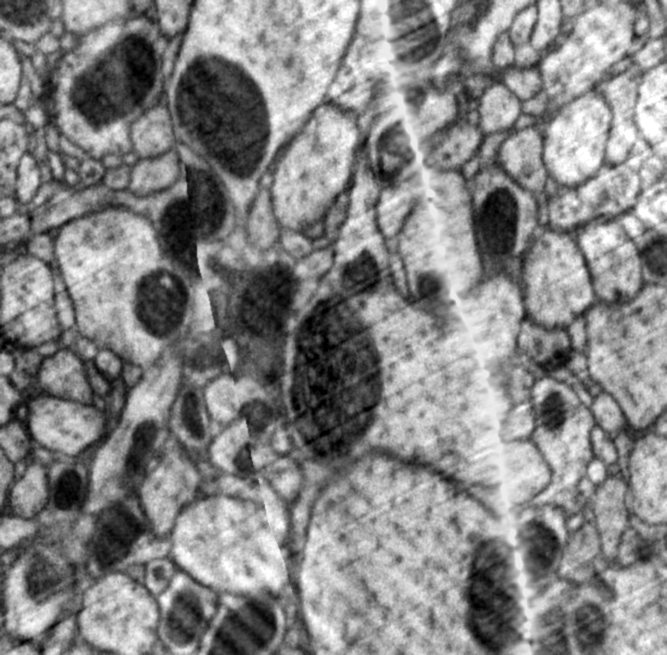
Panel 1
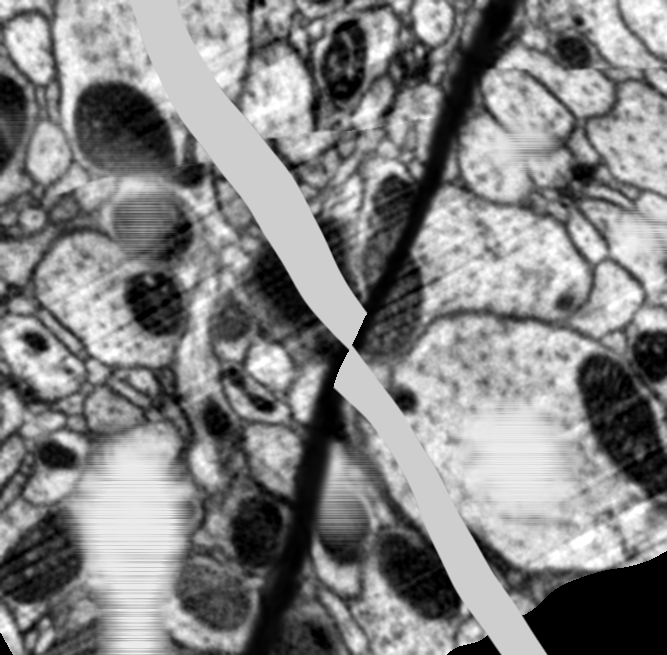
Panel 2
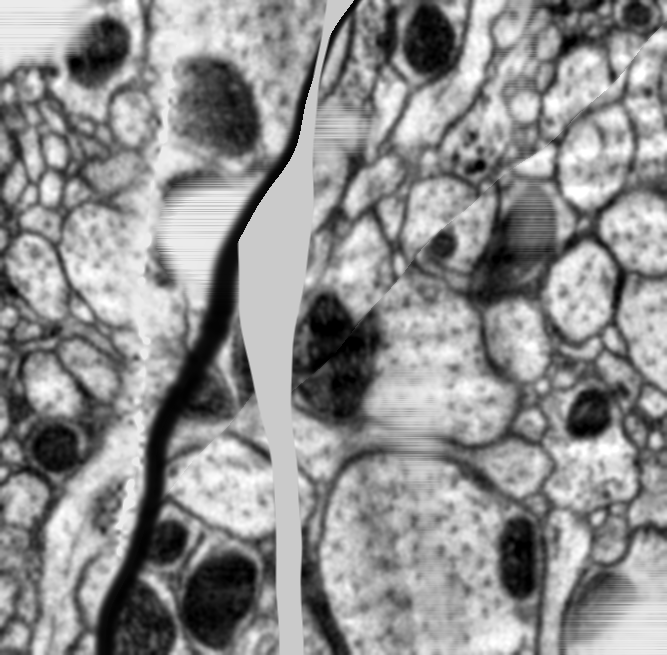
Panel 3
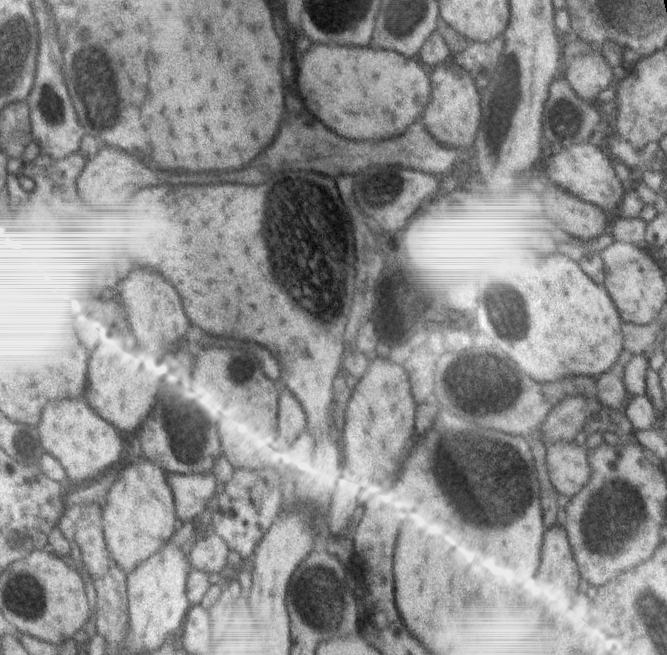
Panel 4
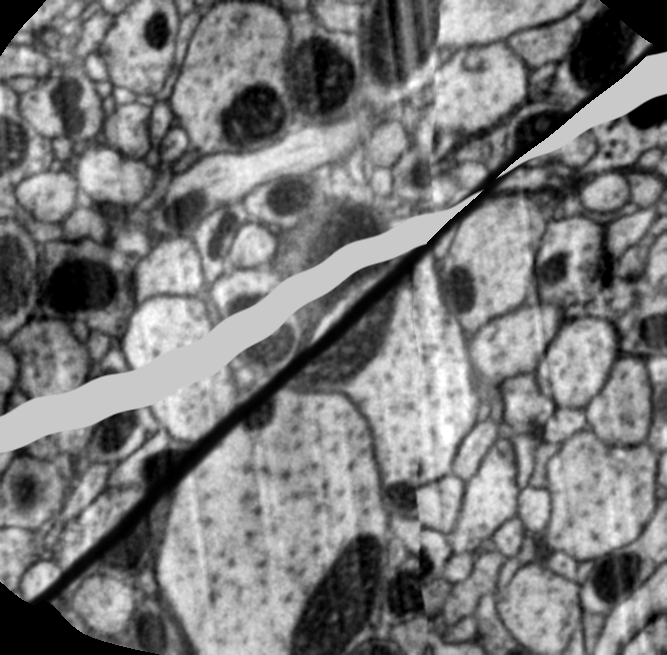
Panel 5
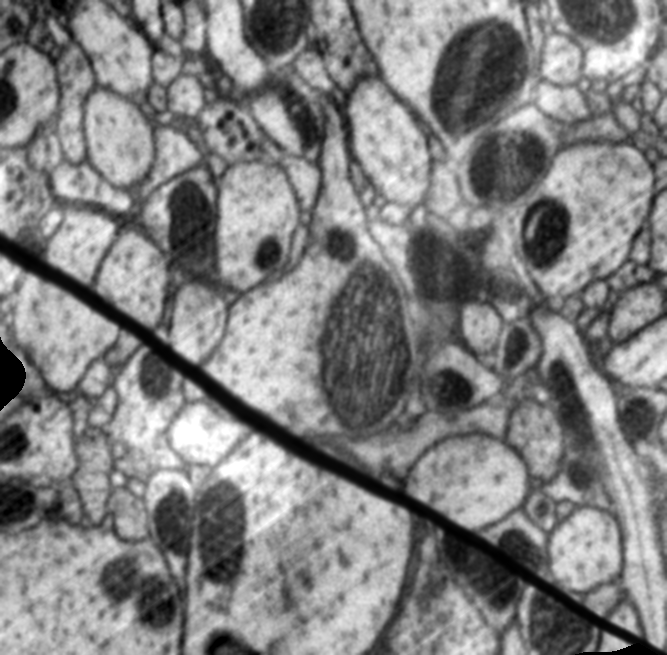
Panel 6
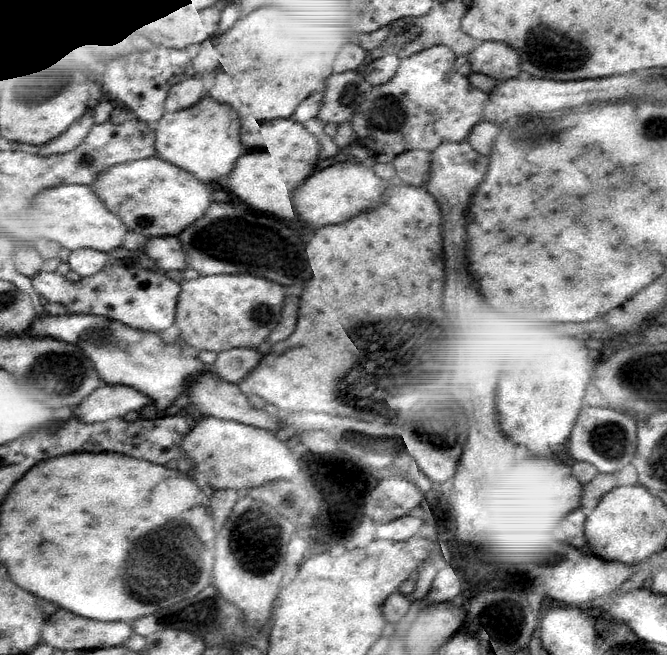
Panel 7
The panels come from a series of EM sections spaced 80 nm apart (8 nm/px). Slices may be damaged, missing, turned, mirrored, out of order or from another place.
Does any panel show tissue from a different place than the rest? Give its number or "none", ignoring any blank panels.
none

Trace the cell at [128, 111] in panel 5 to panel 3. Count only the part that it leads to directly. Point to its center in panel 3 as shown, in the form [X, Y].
[95, 370]

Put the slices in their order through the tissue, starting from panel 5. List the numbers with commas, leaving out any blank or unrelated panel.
5, 2, 1, 6, 4, 3, 7

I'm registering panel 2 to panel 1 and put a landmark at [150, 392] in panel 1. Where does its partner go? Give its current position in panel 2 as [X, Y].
[197, 390]

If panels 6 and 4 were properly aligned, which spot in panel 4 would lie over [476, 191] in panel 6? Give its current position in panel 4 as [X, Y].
[452, 369]

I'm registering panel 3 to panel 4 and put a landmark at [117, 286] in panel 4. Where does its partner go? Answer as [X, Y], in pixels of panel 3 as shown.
[550, 360]

